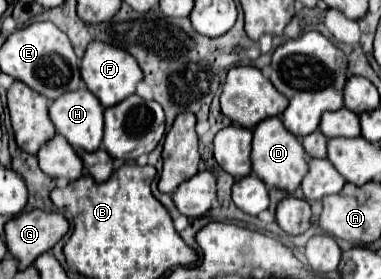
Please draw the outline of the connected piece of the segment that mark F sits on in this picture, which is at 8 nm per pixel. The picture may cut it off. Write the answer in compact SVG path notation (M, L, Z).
M90 42L88 44L88 50L82 58L80 72L82 72L82 80L86 82L86 88L90 92L94 92L94 96L100 100L100 104L104 108L118 104L126 96L132 96L136 92L136 84L144 78L142 68L134 60L134 56L130 56L128 52L124 52L120 48L108 46L104 42Z

